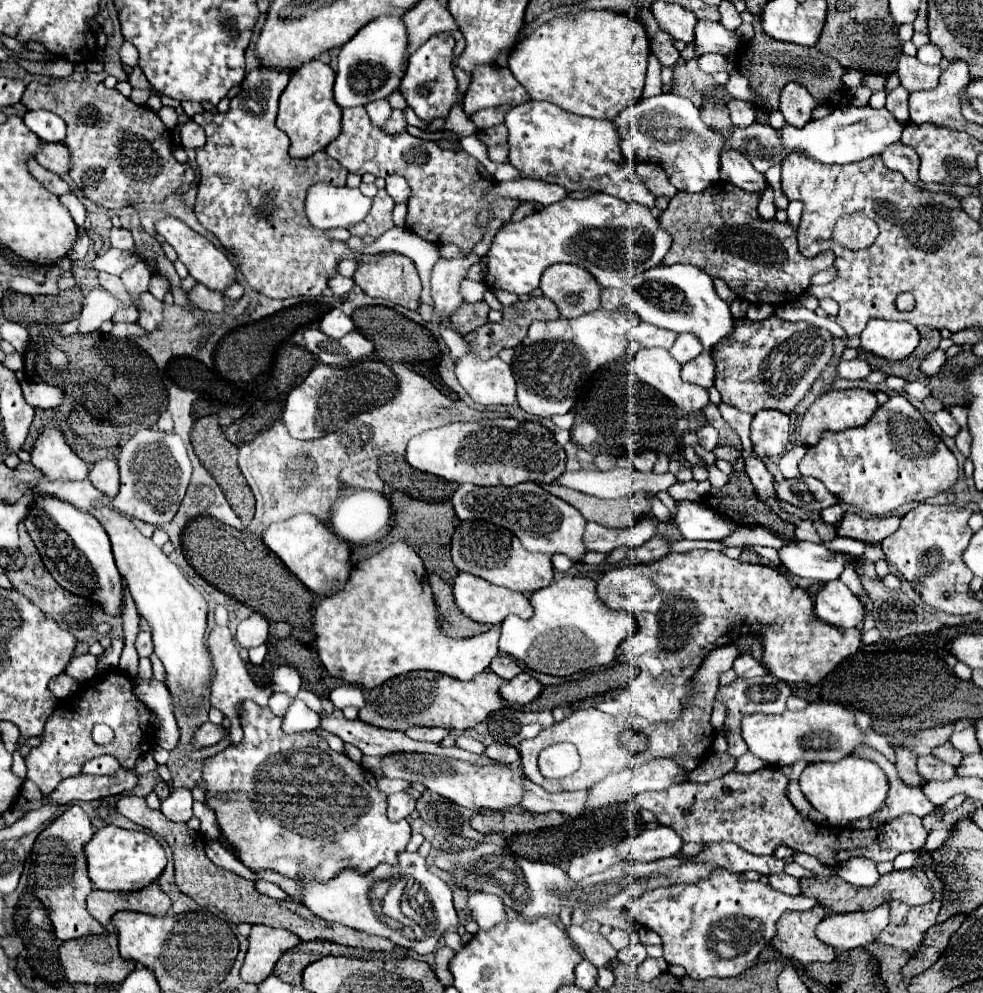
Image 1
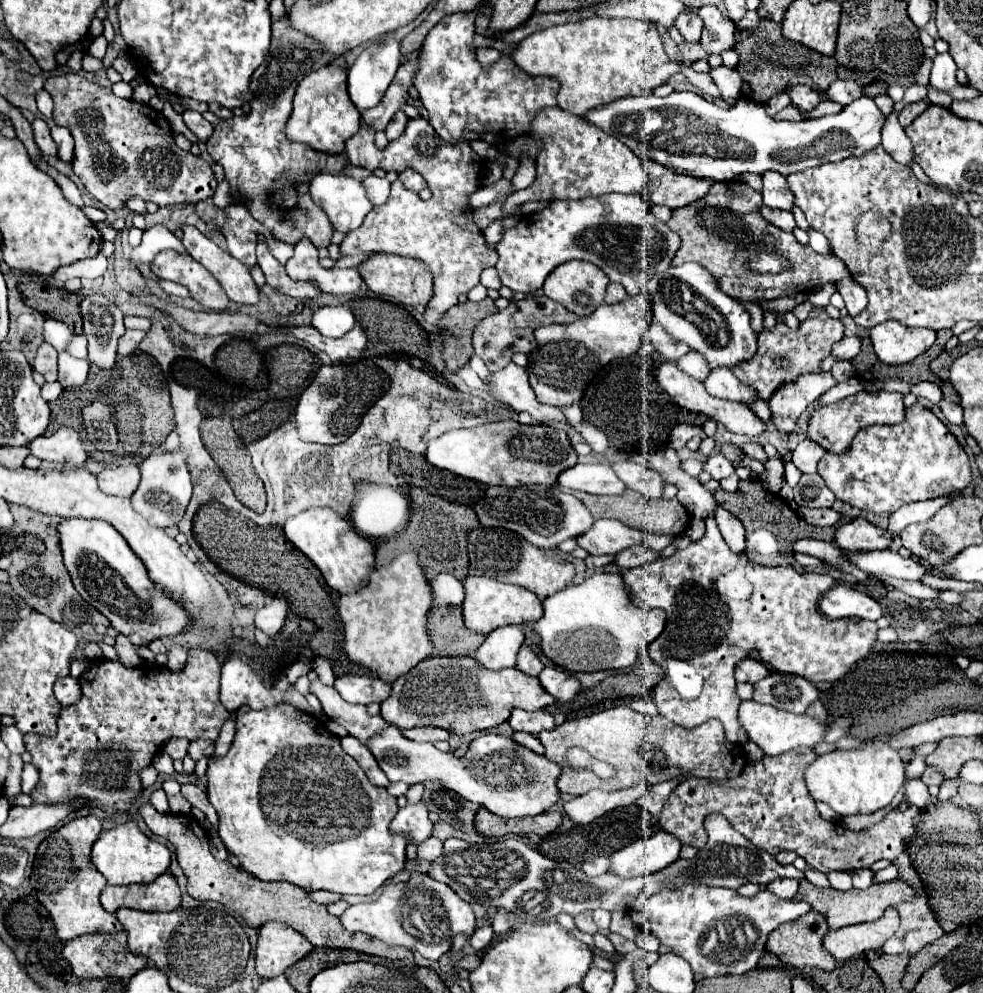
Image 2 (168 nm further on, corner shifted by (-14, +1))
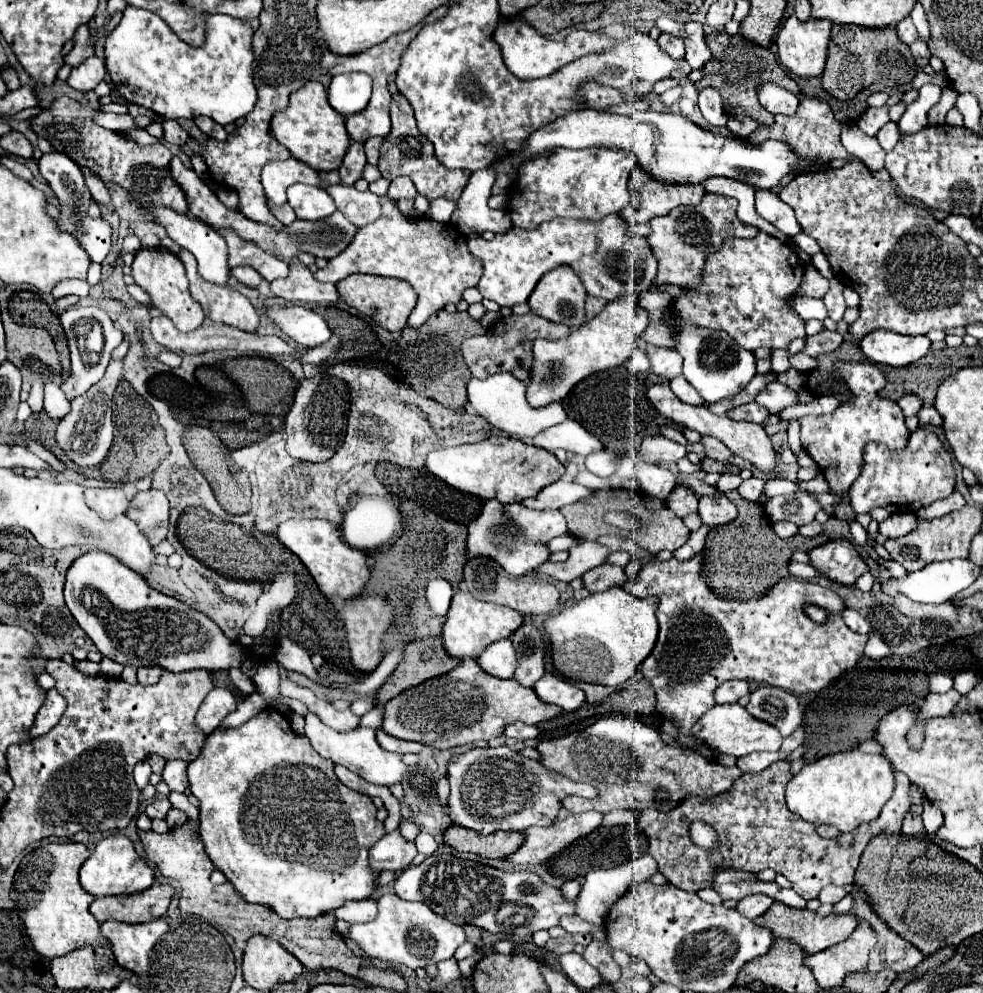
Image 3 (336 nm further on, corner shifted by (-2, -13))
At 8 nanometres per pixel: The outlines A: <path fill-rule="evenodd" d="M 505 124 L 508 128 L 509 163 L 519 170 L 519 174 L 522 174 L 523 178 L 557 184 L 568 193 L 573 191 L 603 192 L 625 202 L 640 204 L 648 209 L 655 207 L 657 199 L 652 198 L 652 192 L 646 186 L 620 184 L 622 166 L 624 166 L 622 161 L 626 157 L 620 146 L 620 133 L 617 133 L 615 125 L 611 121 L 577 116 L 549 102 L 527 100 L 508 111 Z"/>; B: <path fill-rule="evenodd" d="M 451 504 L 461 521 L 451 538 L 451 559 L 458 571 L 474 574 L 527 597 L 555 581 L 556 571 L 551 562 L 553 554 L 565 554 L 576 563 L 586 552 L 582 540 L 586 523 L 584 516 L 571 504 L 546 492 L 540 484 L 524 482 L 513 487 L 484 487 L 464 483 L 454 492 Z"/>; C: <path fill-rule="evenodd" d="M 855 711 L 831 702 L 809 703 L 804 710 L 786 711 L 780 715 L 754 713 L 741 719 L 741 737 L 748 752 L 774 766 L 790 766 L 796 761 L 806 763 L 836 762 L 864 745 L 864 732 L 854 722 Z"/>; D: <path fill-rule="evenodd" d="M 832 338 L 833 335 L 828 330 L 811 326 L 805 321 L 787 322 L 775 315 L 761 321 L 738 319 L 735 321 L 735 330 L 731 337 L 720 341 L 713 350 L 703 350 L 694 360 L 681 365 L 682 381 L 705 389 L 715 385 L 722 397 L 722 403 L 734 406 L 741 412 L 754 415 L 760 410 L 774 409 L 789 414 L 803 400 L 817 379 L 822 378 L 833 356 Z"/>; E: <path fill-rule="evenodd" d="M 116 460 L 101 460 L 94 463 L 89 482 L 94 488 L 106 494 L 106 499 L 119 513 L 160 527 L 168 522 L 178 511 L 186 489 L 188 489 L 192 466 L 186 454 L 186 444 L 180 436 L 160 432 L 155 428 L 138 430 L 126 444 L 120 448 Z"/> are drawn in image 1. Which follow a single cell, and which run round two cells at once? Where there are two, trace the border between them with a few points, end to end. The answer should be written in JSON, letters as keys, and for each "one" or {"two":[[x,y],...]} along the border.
{"A":"one","B":{"two":[[461,521],[490,521],[508,529],[530,551],[546,553],[550,557]]},"C":"one","D":{"two":[[711,351],[710,355],[714,362],[715,384]]},"E":{"two":[[118,464],[119,486],[117,493],[109,500]]}}

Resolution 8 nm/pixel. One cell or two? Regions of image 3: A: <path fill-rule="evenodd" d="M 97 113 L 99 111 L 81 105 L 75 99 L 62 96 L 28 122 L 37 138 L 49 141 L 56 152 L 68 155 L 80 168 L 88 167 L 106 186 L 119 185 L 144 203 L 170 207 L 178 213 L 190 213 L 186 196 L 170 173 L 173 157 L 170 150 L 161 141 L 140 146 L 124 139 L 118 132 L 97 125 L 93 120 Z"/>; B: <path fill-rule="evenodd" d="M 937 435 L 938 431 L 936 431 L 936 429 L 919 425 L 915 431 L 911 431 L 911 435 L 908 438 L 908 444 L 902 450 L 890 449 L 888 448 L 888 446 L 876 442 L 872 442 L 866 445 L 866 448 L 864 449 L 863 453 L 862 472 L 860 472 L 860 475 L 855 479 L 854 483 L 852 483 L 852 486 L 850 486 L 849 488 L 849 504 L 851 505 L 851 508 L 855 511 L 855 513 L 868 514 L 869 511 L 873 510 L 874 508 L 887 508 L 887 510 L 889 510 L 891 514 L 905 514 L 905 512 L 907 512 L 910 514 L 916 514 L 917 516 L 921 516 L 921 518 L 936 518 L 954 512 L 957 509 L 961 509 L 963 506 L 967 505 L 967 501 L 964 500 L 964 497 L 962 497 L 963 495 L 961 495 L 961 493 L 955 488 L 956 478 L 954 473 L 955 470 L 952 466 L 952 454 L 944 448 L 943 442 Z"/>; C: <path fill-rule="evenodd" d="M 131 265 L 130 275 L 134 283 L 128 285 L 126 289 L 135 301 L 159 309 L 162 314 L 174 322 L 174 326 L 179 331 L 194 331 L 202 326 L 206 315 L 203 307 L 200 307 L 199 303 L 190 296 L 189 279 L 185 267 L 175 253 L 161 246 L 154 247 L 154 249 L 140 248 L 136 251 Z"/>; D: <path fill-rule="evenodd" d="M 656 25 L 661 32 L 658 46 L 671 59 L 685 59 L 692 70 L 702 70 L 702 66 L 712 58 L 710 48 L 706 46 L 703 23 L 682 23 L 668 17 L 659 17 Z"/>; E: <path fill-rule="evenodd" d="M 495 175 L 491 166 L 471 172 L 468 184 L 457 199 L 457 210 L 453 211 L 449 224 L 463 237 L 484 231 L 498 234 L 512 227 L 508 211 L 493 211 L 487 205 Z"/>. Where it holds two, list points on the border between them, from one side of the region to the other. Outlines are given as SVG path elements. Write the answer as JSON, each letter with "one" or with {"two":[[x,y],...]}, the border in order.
{"A":"one","B":{"two":[[955,488],[946,497],[938,498],[922,506],[916,513]]},"C":{"two":[[134,283],[149,296],[151,305]]},"D":{"two":[[661,32],[677,35],[683,41],[685,58]]},"E":"one"}

